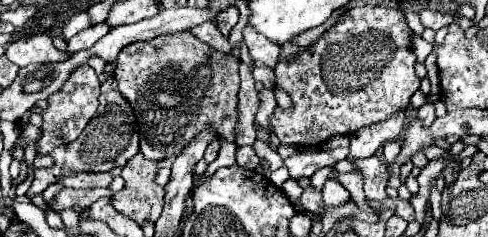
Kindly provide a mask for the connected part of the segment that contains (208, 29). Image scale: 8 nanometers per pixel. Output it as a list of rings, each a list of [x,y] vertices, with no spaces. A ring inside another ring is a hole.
[[[207,21],[203,25],[197,25],[195,29],[189,29],[199,41],[203,41],[205,45],[221,51],[221,53],[231,53],[231,43],[227,37],[223,37],[215,25],[215,21]]]

